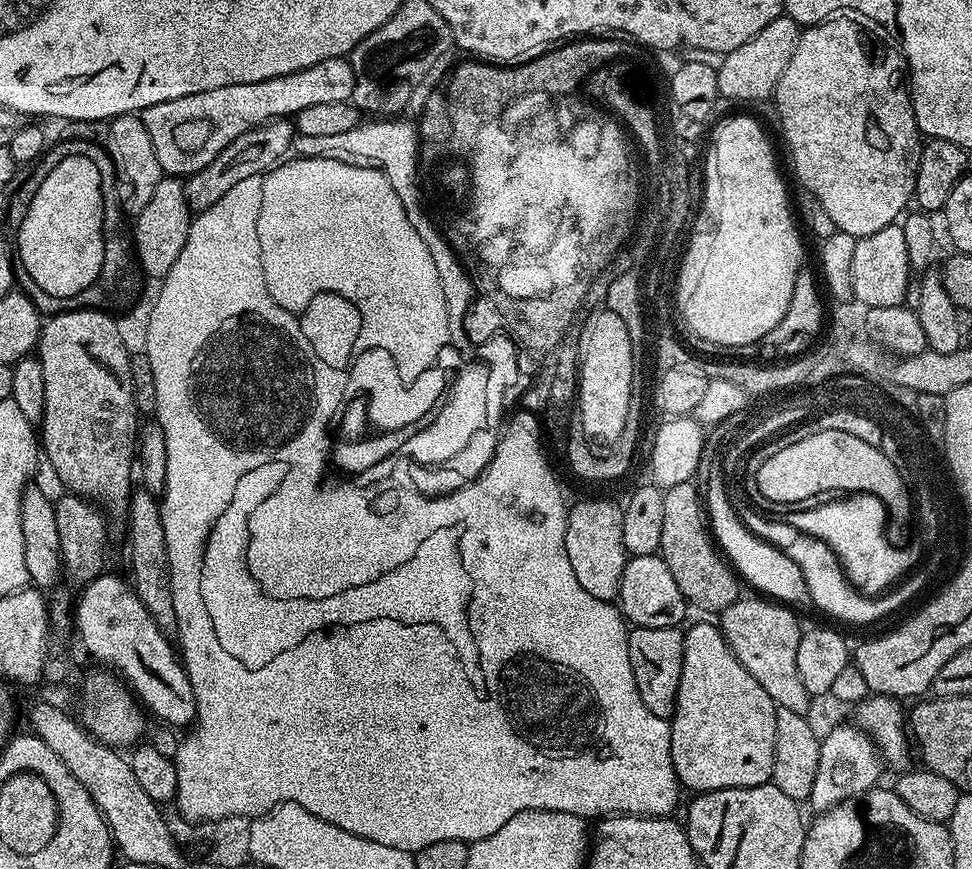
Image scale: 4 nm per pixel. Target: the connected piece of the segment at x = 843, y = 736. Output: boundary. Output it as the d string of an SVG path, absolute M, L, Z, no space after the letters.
M852 722L840 724L837 728L830 729L828 733L823 733L818 758L818 774L814 774L814 790L810 790L807 803L812 804L813 813L819 814L828 812L834 806L844 804L848 800L857 799L881 783L880 768L882 769L882 757L876 751L876 744L869 738L868 733Z

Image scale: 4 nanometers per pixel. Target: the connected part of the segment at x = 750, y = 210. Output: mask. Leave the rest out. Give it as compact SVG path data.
M728 114L715 121L702 181L702 187L710 197L707 215L711 216L712 224L706 234L698 238L698 246L692 248L690 259L694 263L690 270L677 275L676 304L678 316L688 316L683 327L692 331L689 333L695 339L708 336L708 340L724 340L724 344L732 344L740 350L744 344L757 345L774 326L778 326L778 322L782 322L782 314L786 314L786 306L790 306L790 294L794 294L794 282L805 260L804 244L796 229L797 217L793 205L792 208L788 205L788 192L784 189L772 144L764 133L765 125L752 116L734 115Z

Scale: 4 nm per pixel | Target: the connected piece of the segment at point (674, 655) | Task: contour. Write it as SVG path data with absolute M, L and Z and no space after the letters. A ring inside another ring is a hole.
M633 627L628 633L628 649L630 670L634 670L634 682L638 686L638 694L642 694L642 702L646 702L646 710L650 710L650 714L658 714L658 718L668 720L676 712L684 661L684 632L679 627Z

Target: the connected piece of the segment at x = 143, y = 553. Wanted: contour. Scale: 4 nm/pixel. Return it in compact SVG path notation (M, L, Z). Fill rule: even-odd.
M143 486L137 487L129 500L128 520L128 560L130 562L130 583L139 600L154 622L166 634L176 631L177 615L174 614L173 588L170 582L168 555L165 546L165 531L162 530L160 505L157 497Z

